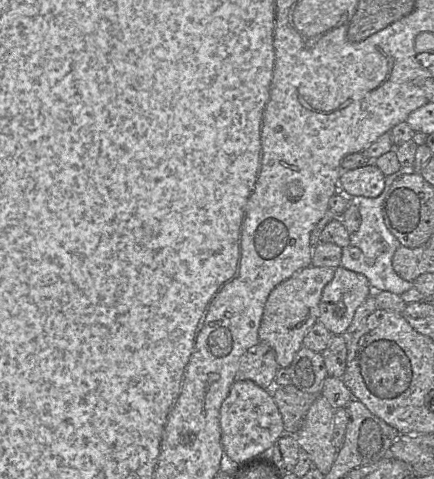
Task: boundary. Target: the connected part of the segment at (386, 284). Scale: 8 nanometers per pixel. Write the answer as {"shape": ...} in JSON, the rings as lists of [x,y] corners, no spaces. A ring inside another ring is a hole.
{"shape":[[[389,191],[375,197],[349,197],[359,209],[361,223],[359,229],[350,235],[350,246],[358,247],[362,251],[360,259],[353,259],[349,247],[342,248],[340,266],[363,274],[369,281],[374,292],[389,291],[398,295],[403,294],[413,287],[413,282],[402,279],[394,270],[392,259],[397,248],[401,246],[397,238],[387,229],[382,215],[383,202]],[[387,245],[389,249],[387,250]]]}

